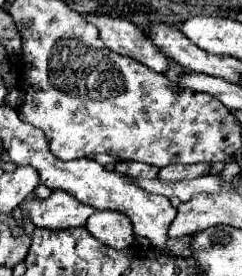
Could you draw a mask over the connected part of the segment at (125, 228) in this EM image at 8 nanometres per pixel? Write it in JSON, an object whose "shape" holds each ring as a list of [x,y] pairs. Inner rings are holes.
{"shape":[[[98,210],[98,214],[92,214],[88,218],[86,228],[94,238],[98,238],[102,244],[106,244],[114,250],[124,250],[134,244],[132,224],[122,214]]]}

